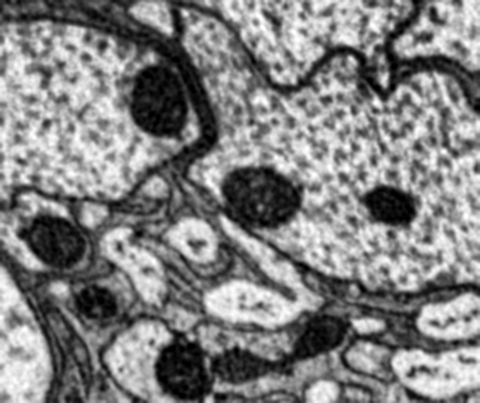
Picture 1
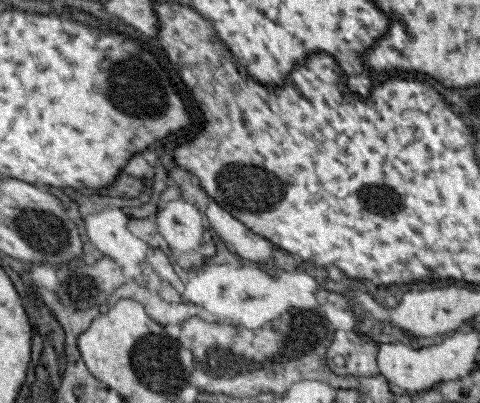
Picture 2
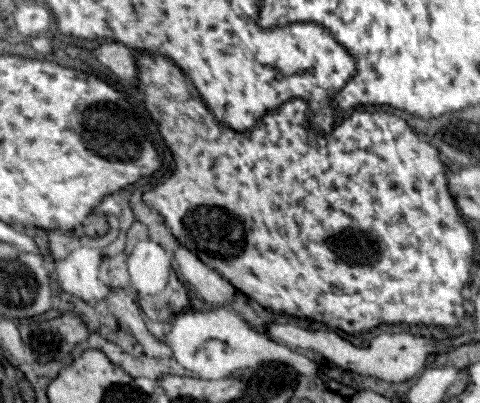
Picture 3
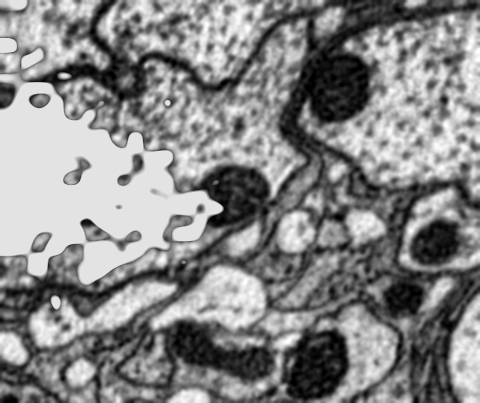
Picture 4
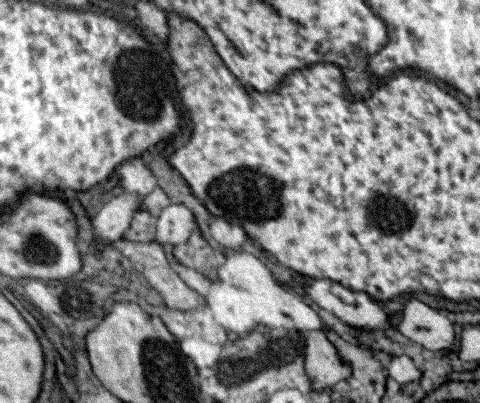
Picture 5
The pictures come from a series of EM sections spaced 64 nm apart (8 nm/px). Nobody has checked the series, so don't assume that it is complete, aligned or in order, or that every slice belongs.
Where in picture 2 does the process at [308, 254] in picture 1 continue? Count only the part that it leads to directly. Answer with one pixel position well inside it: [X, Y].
[388, 188]

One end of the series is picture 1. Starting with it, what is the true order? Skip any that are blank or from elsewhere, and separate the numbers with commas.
1, 2, 3, 4, 5

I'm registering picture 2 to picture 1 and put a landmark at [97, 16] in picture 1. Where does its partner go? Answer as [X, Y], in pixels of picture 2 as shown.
[69, 9]

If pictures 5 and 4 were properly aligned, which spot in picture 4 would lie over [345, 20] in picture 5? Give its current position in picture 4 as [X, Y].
[135, 14]

